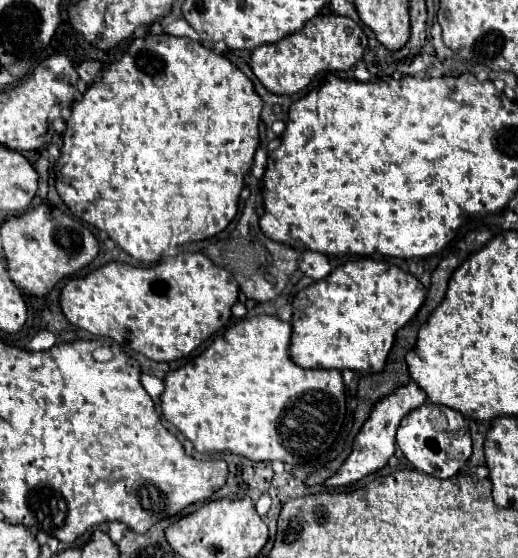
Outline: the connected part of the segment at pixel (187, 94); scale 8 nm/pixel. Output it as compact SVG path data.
M144 36L136 38L124 56L112 62L106 70L102 70L100 80L92 82L80 100L74 100L72 114L66 120L66 132L62 134L62 150L60 158L54 164L56 172L56 192L70 208L70 212L88 224L104 230L124 252L128 252L134 260L144 264L156 264L164 256L168 256L176 246L196 240L212 238L222 232L238 212L238 198L244 188L244 176L250 172L250 164L254 160L254 152L258 148L258 124L260 124L262 100L254 92L252 82L222 54L216 54L212 48L206 48L200 42L194 42L186 36Z

